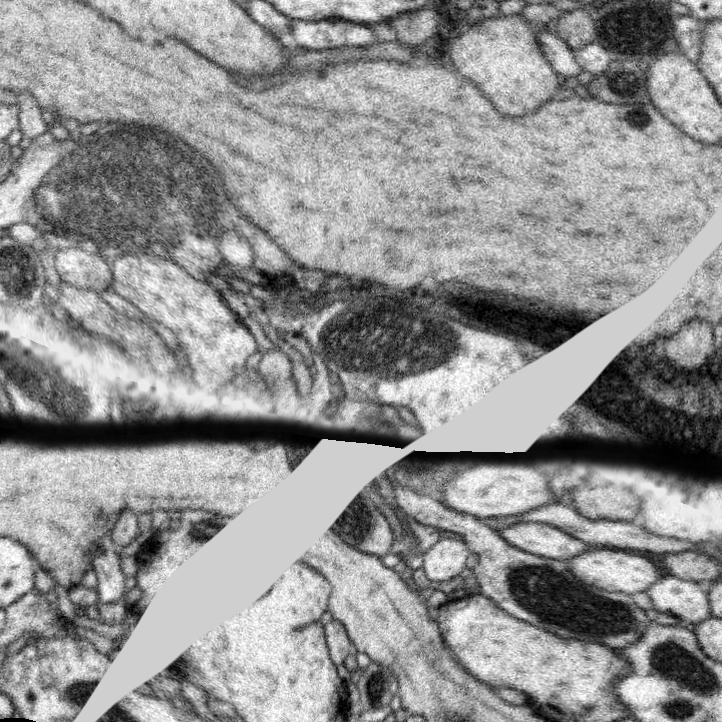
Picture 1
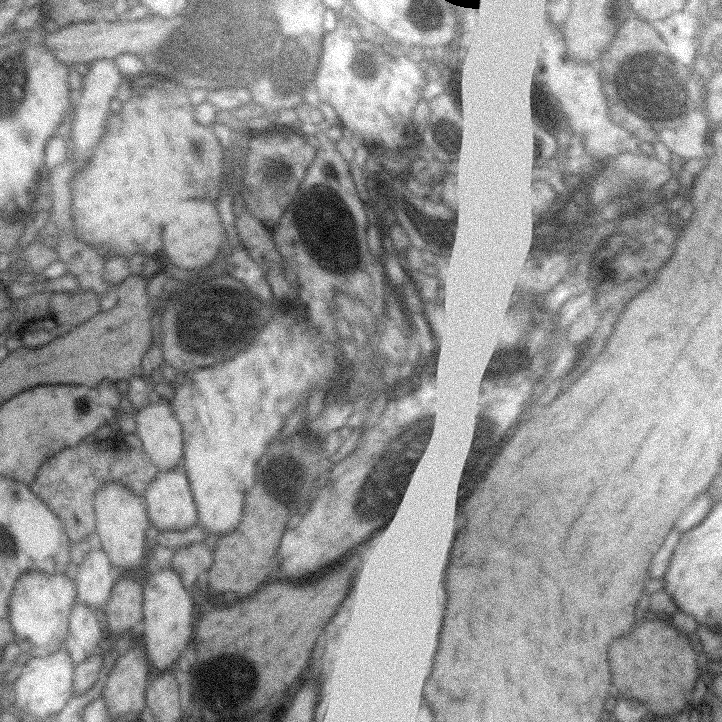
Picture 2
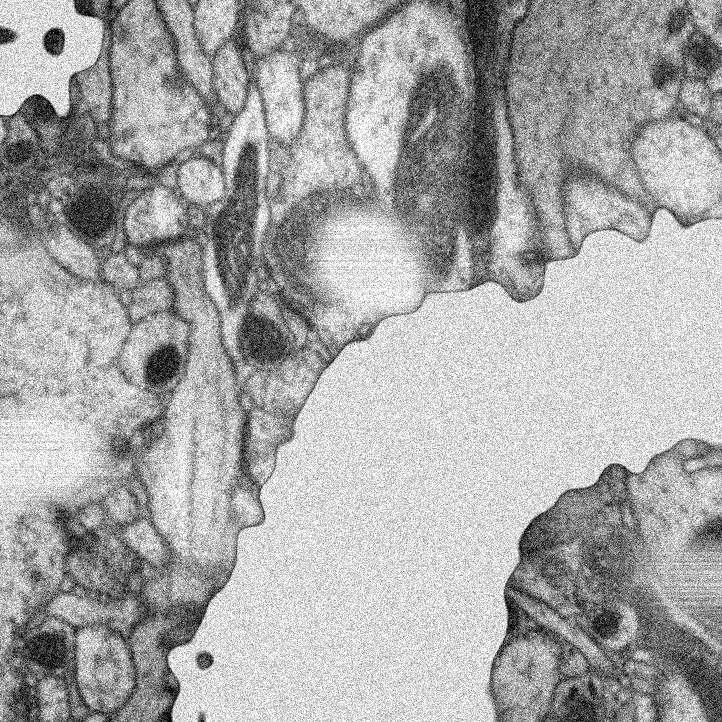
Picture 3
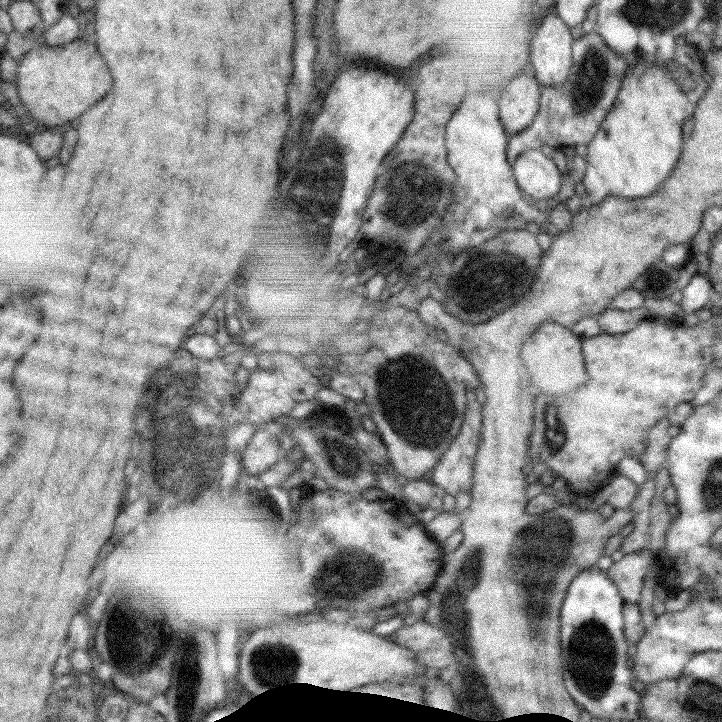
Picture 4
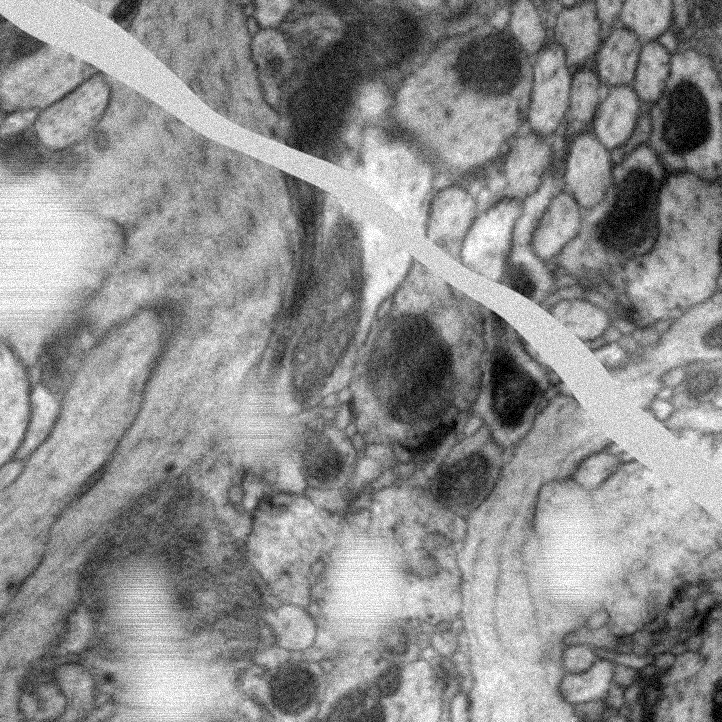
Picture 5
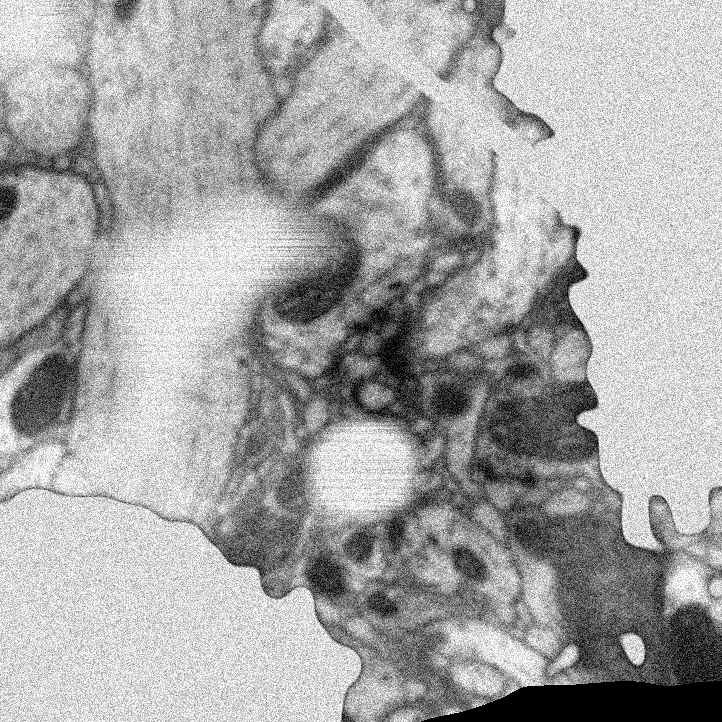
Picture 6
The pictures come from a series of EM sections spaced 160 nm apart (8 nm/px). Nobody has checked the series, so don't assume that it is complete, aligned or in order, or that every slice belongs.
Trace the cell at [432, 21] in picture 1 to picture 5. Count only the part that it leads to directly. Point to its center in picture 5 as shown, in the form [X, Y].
[27, 340]

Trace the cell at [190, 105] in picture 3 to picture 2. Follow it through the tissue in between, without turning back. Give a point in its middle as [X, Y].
[42, 417]

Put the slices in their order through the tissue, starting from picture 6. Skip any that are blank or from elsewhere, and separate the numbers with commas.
6, 2, 4, 1, 5, 3

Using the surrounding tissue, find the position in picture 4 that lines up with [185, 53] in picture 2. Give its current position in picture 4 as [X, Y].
[567, 531]

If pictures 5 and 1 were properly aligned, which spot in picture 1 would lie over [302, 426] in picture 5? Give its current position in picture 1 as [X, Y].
[312, 356]

